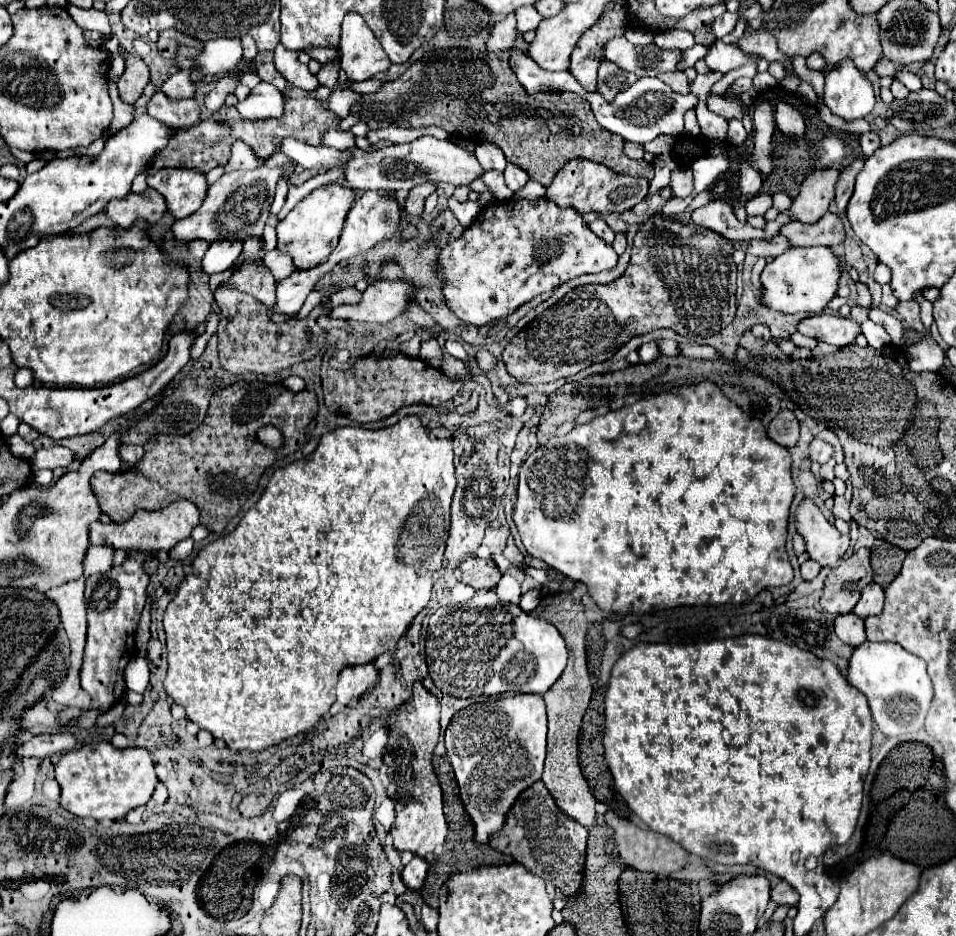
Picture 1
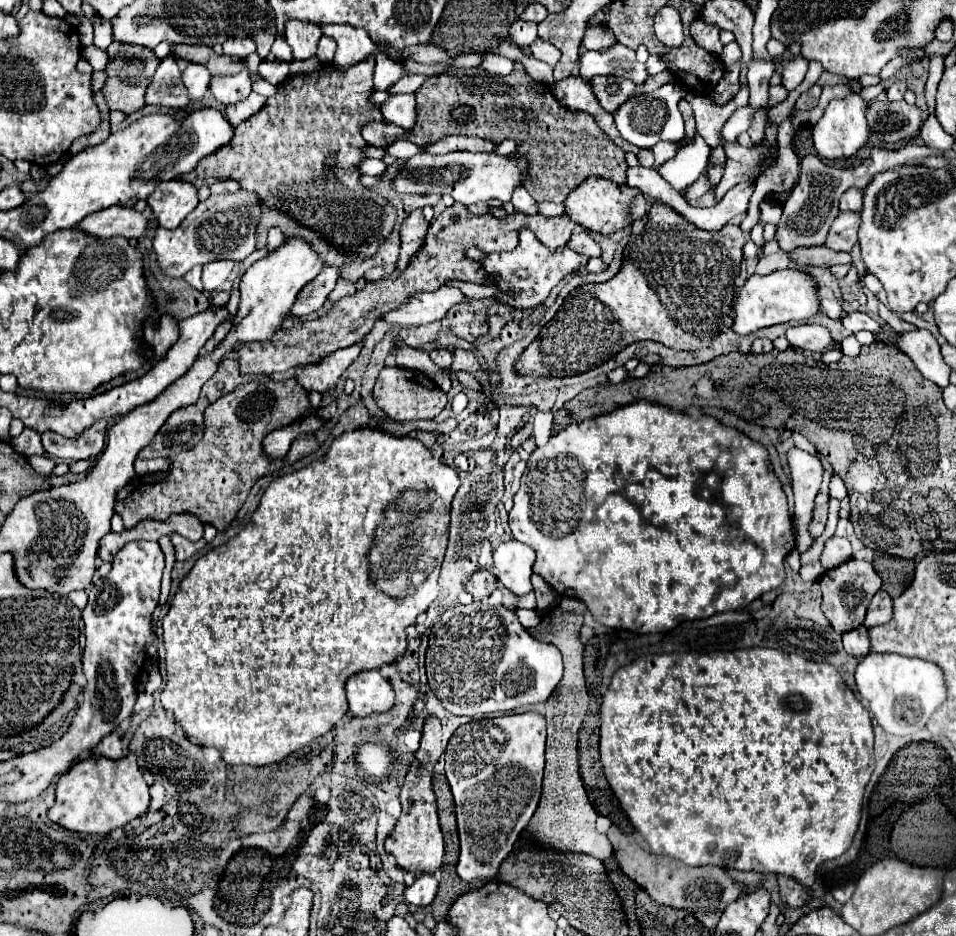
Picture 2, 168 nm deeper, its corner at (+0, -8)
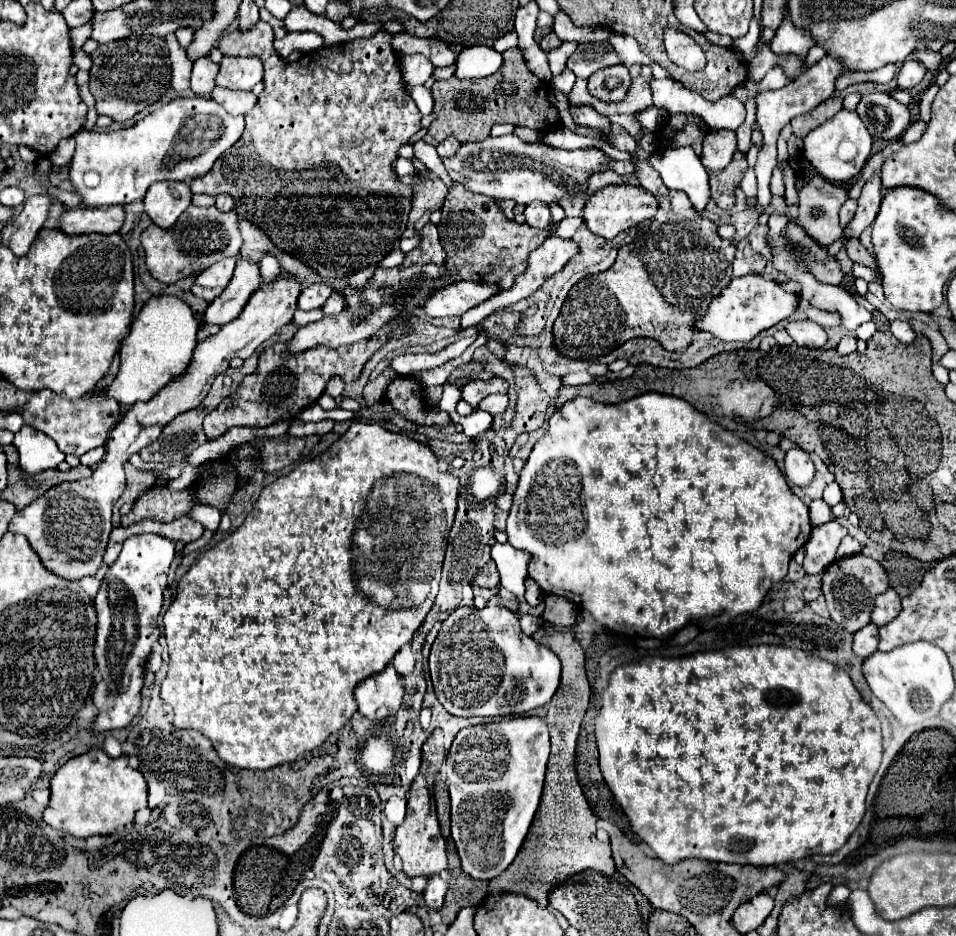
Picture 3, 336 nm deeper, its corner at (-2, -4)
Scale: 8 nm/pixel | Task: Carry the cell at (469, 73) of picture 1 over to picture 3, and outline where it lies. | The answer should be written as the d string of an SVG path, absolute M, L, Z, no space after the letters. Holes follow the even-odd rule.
M510 48L504 52L504 66L480 80L460 80L452 76L450 80L434 82L434 110L436 120L430 124L424 142L436 146L450 134L460 142L484 140L494 124L512 122L514 126L534 126L534 130L554 128L560 120L556 106L550 102L548 84L530 72L520 48Z

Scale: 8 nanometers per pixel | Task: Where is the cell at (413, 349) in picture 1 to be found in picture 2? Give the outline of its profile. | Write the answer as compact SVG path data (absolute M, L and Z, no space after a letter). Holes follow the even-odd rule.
M442 286L438 292L416 292L406 308L388 312L382 320L398 326L422 326L442 320L448 310L460 304L466 296L454 286Z

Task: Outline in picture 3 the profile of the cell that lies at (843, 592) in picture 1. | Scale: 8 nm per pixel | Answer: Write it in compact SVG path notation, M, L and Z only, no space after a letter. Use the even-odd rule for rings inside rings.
M854 554L848 558L834 560L822 574L822 592L826 596L830 618L852 634L870 622L874 598L886 592L886 588L888 588L886 570L880 566L880 562L864 554Z

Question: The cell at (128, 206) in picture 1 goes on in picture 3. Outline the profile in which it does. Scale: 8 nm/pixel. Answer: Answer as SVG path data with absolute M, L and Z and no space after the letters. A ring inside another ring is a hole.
M106 206L106 208L74 208L66 210L60 218L60 228L68 234L112 234L120 232L124 224L124 208Z

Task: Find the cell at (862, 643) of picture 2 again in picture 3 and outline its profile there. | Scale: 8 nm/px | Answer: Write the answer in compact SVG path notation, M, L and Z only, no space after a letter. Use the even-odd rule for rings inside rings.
M868 624L860 632L854 632L852 648L860 658L868 658L870 654L874 654L878 650L878 626Z

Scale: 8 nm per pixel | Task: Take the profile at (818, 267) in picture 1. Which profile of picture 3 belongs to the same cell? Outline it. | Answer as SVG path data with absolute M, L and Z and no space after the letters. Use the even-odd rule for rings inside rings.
M748 274L742 278L734 278L732 284L722 290L716 300L712 300L706 316L696 322L696 328L712 332L716 338L726 342L748 342L758 332L792 316L798 310L798 304L800 296L796 296L796 292L788 292L778 282L766 280L760 274Z

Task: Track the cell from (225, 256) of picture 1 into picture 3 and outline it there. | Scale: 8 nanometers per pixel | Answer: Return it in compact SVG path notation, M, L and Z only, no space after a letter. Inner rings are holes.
M236 258L234 260L220 260L218 264L212 264L204 272L200 272L200 276L196 278L196 284L206 286L206 288L226 288L232 278L234 264L236 264Z

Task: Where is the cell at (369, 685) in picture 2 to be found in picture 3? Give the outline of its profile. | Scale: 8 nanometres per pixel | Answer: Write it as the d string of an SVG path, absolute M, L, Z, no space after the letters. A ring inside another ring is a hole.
M388 664L382 672L362 680L354 688L354 696L360 714L370 720L382 720L398 712L404 696L404 684L394 666Z

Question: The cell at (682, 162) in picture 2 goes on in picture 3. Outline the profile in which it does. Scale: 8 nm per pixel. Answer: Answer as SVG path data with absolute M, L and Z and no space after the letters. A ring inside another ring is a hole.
M690 146L658 150L650 160L668 188L684 192L696 212L704 210L710 202L708 174L700 162L700 156Z

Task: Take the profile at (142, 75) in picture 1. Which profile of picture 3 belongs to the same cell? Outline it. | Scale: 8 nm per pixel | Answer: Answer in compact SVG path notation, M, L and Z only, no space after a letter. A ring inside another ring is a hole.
M136 34L112 44L102 44L92 52L92 60L94 66L90 70L90 92L96 98L96 110L98 114L106 114L116 122L130 120L168 92L172 70L166 40L160 36Z

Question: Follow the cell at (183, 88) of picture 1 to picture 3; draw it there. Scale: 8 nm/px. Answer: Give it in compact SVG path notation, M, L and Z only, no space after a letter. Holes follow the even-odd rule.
M208 56L194 62L192 68L192 90L198 96L208 96L214 90L214 78L218 74L218 64Z

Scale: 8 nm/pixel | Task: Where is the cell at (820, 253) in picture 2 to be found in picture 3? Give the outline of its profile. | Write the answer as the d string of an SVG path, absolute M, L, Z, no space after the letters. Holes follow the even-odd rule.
M844 238L842 250L848 254L848 258L850 258L852 262L858 262L858 264L864 264L864 266L870 266L870 268L878 270L874 256L872 256L870 252L866 252L866 248L864 248L856 238Z

